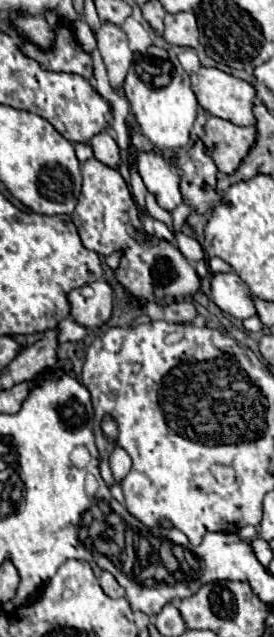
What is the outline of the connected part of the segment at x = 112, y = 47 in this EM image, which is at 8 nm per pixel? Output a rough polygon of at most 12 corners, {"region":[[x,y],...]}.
{"region":[[103,22],[95,38],[111,88],[123,86],[133,52],[119,26]]}

